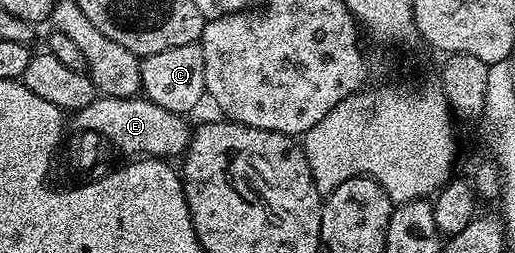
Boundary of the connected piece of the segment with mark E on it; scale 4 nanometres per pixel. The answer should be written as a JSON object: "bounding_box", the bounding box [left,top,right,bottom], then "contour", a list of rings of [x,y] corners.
{"bounding_box":[73,94,192,160],"contour":[[[99,94],[92,101],[92,105],[84,105],[84,109],[73,112],[74,127],[79,131],[91,131],[96,133],[107,144],[110,143],[118,151],[130,155],[126,157],[149,157],[152,159],[169,160],[170,155],[181,156],[190,143],[192,134],[191,124],[186,124],[187,120],[180,115],[174,115],[168,109],[160,109],[150,99],[145,97],[135,97],[125,99],[124,97],[112,97],[111,95]]]}

